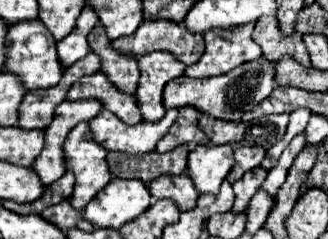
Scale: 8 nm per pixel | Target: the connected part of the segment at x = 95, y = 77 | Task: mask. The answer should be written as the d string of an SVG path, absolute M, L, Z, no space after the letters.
M96 72L88 78L80 78L66 94L66 100L88 100L88 98L98 100L102 108L110 110L112 114L118 114L118 118L122 118L122 122L130 126L142 120L134 96L116 90L114 84L110 84L102 72Z

